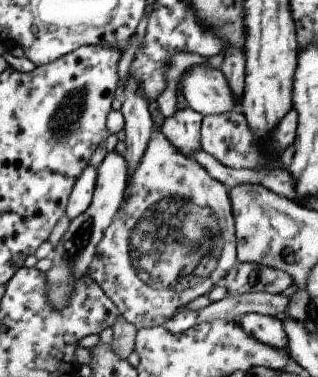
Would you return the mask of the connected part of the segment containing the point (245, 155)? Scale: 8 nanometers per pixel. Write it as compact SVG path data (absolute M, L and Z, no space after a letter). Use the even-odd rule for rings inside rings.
M292 108L286 118L280 121L276 130L270 136L270 144L263 144L262 140L250 130L250 126L239 110L222 114L203 116L200 136L202 150L212 154L216 160L220 160L224 166L231 169L260 169L268 167L272 160L278 160L286 146L290 146L296 140L298 130L298 112Z

